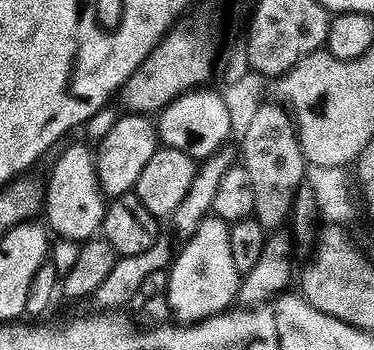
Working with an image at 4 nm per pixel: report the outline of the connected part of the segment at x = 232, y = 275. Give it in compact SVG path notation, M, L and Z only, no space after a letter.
M215 214L206 215L204 221L195 229L195 233L190 239L184 240L180 244L181 252L176 252L172 260L169 272L169 290L167 300L169 307L173 310L173 315L178 324L188 325L198 323L212 315L220 315L223 311L228 311L234 306L237 297L237 288L239 286L239 273L235 269L235 260L231 257L231 235L229 233L229 224L223 222Z

